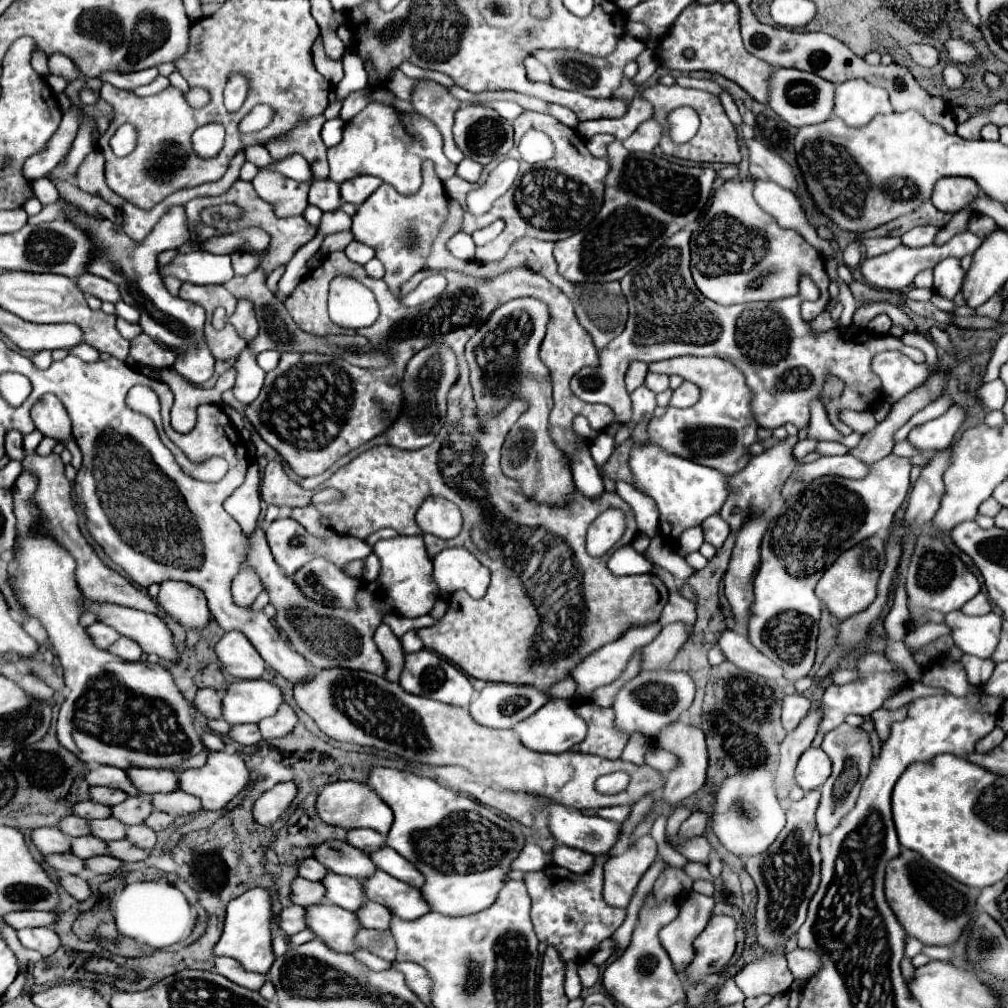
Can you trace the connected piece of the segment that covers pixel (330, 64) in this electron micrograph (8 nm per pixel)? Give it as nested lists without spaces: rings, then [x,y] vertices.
[[[319,35],[319,37],[315,39],[315,43],[313,43],[313,63],[315,63],[315,69],[317,69],[331,85],[337,85],[337,83],[343,79],[343,63],[341,63],[341,61],[331,61],[329,57],[325,57],[321,35]]]

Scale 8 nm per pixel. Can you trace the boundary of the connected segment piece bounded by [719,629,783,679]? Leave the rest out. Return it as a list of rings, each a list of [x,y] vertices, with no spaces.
[[[727,629],[719,639],[719,647],[731,663],[735,663],[737,667],[741,667],[745,671],[757,673],[767,679],[783,677],[781,667],[777,667],[773,661],[769,661],[769,657],[759,653],[759,649],[755,649],[751,645],[747,635],[737,635]]]

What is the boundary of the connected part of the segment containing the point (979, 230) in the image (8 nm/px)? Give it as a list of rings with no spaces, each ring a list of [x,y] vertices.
[[[973,213],[973,215],[969,217],[969,223],[967,223],[967,229],[969,229],[971,233],[975,233],[977,237],[981,237],[981,239],[987,237],[995,227],[997,227],[995,221],[993,221],[991,217],[983,215],[983,213]]]

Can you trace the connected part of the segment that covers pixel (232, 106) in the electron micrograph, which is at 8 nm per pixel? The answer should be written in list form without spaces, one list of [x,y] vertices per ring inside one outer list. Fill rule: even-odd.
[[[234,74],[229,79],[224,91],[224,105],[227,111],[239,111],[248,93],[248,81],[242,74]]]

